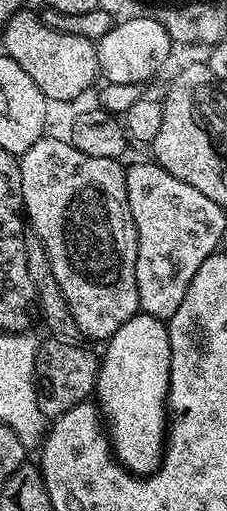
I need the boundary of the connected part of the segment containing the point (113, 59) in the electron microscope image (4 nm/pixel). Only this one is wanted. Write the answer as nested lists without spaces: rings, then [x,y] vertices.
[[[150,17],[131,19],[130,22],[113,24],[111,30],[95,41],[96,53],[98,54],[99,75],[110,84],[139,84],[147,85],[147,80],[152,80],[164,68],[164,63],[168,60],[168,55],[174,50],[174,43],[170,35],[163,29],[161,23]]]

